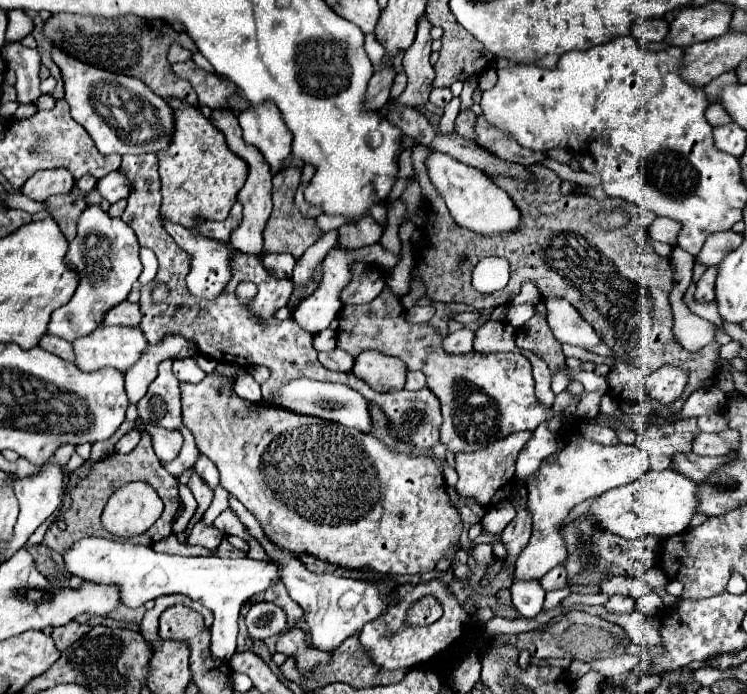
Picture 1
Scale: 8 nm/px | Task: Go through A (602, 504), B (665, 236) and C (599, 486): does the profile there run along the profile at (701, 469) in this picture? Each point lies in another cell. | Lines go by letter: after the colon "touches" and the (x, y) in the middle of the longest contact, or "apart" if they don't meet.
A: touches (684, 474)
B: apart
C: apart

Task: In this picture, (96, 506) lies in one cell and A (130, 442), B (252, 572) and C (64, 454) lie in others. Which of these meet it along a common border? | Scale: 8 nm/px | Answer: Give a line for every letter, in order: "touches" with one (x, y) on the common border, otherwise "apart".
A: touches (132, 448)
B: touches (82, 538)
C: apart

